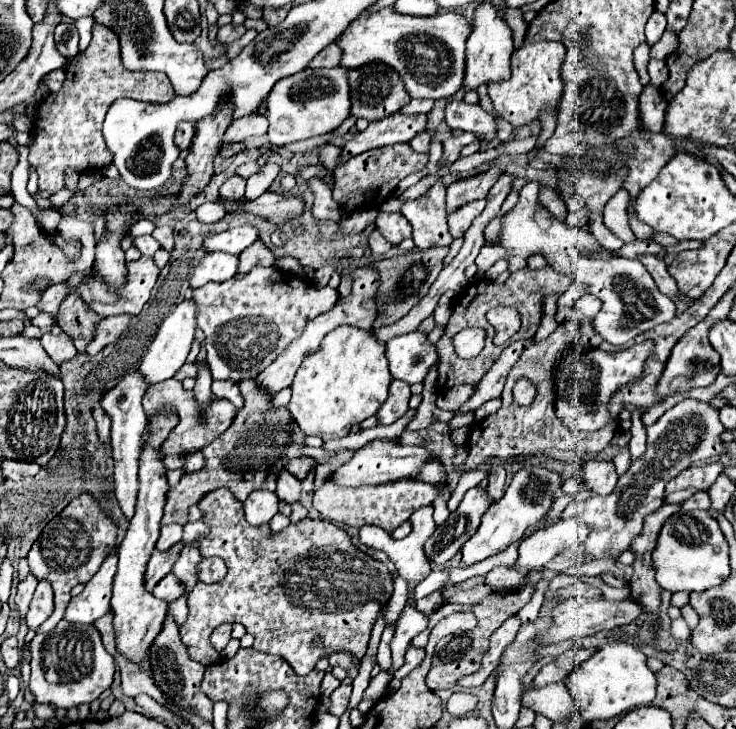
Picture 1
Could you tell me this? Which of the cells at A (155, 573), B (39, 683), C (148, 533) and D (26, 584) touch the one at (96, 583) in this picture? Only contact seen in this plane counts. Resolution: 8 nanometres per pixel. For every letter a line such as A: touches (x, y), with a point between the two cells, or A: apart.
A: apart
B: touches (76, 622)
C: touches (112, 581)
D: apart

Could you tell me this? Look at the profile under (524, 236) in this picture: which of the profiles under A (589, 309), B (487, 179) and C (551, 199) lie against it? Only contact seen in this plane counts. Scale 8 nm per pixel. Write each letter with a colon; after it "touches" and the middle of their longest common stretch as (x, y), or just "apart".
A: touches (599, 301)
B: apart
C: touches (546, 207)

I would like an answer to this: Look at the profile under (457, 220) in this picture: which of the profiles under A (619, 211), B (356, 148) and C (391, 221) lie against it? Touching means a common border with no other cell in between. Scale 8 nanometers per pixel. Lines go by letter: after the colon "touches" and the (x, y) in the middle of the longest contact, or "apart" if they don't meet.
A: apart
B: apart
C: apart

